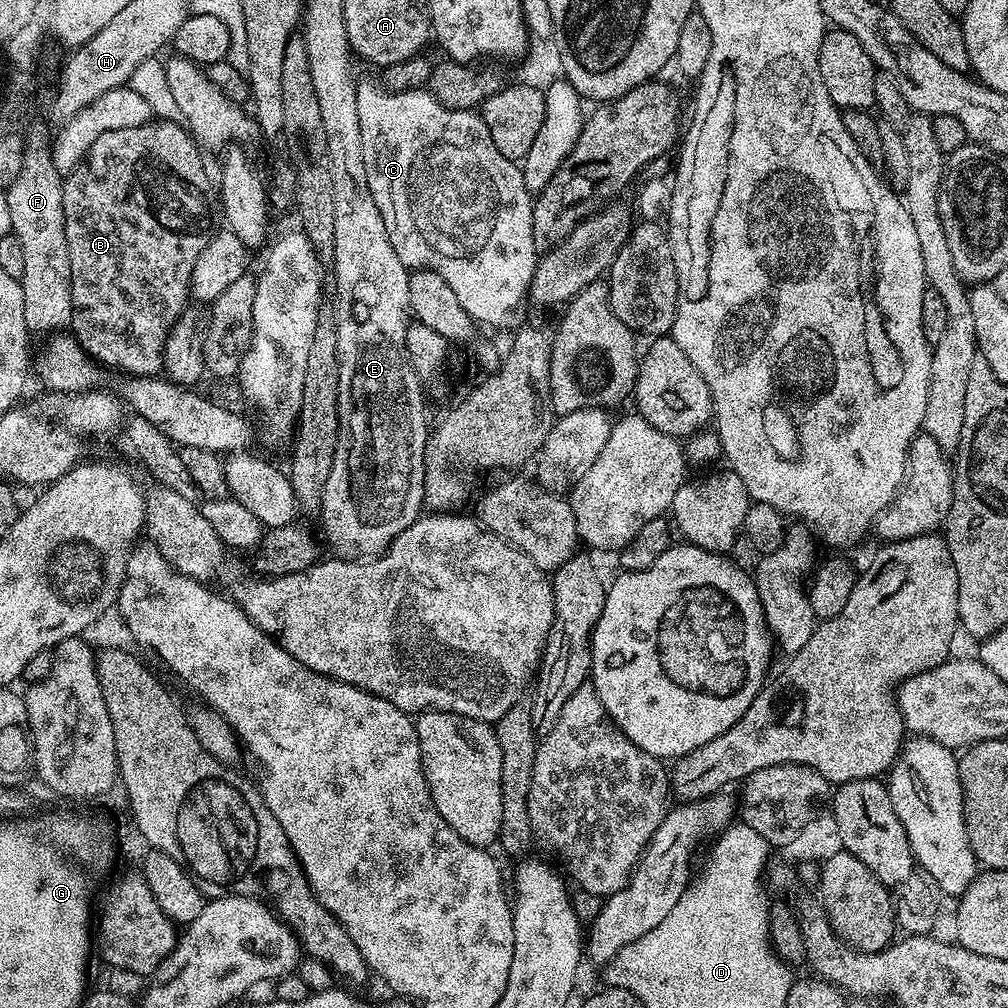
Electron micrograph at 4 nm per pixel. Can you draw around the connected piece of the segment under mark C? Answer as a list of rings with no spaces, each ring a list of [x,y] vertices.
[[[361,79],[356,85],[356,101],[358,102],[358,130],[362,134],[362,162],[366,162],[366,182],[370,182],[370,194],[374,194],[374,202],[382,214],[382,222],[386,226],[390,246],[394,246],[394,254],[398,254],[404,267],[409,270],[429,268],[442,278],[446,278],[450,290],[454,290],[458,302],[462,302],[462,310],[466,310],[466,314],[470,314],[477,325],[506,323],[511,318],[512,311],[526,300],[538,259],[532,225],[534,196],[523,185],[521,165],[503,156],[498,151],[498,146],[494,146],[494,138],[490,138],[490,130],[486,126],[483,115],[472,110],[459,112],[442,106],[427,90],[393,92],[383,83],[375,84],[372,80]]]

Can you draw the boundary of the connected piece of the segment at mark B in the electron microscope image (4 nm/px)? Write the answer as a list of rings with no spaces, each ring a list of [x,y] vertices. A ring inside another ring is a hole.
[[[157,119],[155,122],[130,129],[110,130],[94,138],[84,159],[72,172],[63,177],[62,183],[64,185],[62,190],[64,234],[66,250],[70,254],[70,282],[72,283],[71,331],[82,351],[95,360],[97,365],[108,370],[117,368],[120,372],[128,372],[129,377],[155,377],[163,369],[163,348],[168,333],[175,326],[176,320],[185,315],[184,303],[189,303],[190,300],[190,289],[185,273],[182,274],[180,271],[184,267],[185,271],[195,261],[196,253],[202,247],[202,241],[209,235],[207,196],[209,193],[206,191],[206,179],[202,170],[202,150],[183,124],[175,124],[168,120]]]

